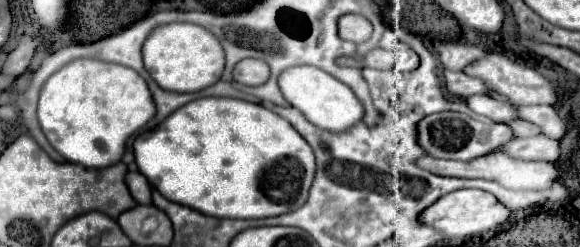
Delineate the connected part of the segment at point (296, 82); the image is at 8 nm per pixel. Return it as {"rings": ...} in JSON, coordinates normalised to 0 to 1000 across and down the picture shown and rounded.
{"rings":[[[510,263],[510,271],[497,271],[483,296],[479,312],[479,344],[486,385],[493,393],[493,409],[517,441],[528,482],[538,482],[541,506],[566,522],[566,530],[593,530],[597,514],[607,514],[610,498],[617,498],[628,466],[624,417],[614,401],[614,385],[603,368],[603,352],[597,352],[590,328],[576,320],[569,296],[538,271],[538,263]]]}

